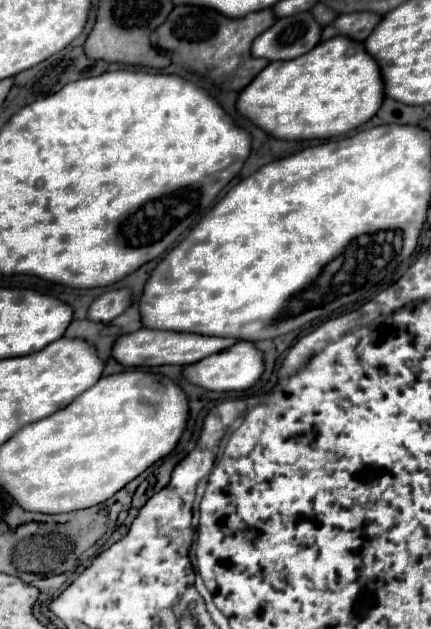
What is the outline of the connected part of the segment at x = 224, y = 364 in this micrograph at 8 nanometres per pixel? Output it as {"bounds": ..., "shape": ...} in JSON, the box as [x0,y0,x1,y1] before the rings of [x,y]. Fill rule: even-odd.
{"bounds":[183,342,263,392],"shape":[[[235,342],[235,346],[229,346],[219,354],[211,354],[191,366],[183,366],[183,378],[193,386],[211,392],[233,392],[251,388],[261,378],[263,368],[263,354],[251,342]]]}

